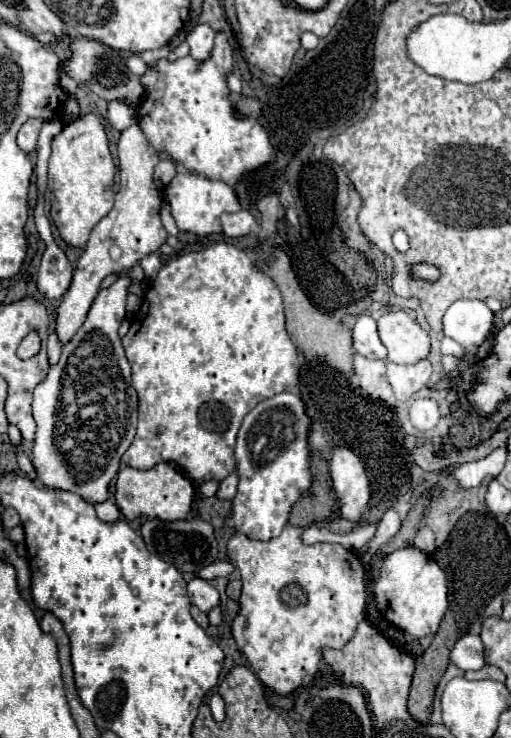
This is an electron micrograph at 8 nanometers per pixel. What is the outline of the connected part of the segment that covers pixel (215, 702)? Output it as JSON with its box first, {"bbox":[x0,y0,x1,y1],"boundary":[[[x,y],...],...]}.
{"bbox":[208,693,224,721],"boundary":[[[212,693],[208,705],[210,705],[210,709],[212,709],[214,721],[224,721],[224,701],[222,701],[222,697],[220,697],[218,693]]]}

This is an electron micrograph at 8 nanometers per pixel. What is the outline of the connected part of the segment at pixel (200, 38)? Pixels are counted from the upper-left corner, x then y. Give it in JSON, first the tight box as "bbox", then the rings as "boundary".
{"bbox":[186,23,214,59],"boundary":[[[196,23],[190,33],[186,35],[186,41],[190,45],[190,55],[194,59],[206,59],[208,51],[212,51],[214,43],[214,31],[206,23]]]}

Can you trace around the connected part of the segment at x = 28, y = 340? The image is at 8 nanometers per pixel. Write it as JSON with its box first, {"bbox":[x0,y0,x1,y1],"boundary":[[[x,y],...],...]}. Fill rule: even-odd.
{"bbox":[18,333,40,359],"boundary":[[[30,333],[24,337],[24,341],[18,347],[18,357],[20,359],[30,359],[32,355],[36,355],[36,351],[40,349],[40,339],[36,333]]]}

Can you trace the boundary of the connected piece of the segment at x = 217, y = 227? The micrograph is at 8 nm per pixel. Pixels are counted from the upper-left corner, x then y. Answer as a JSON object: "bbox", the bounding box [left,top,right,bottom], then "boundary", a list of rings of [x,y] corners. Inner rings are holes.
{"bbox":[164,173,240,235],"boundary":[[[182,173],[172,179],[168,187],[164,187],[164,199],[172,205],[172,215],[176,219],[176,225],[180,231],[192,231],[196,235],[212,235],[222,231],[220,215],[222,213],[236,213],[240,211],[238,195],[232,187],[228,187],[224,181],[214,181],[202,175],[194,173]]]}

